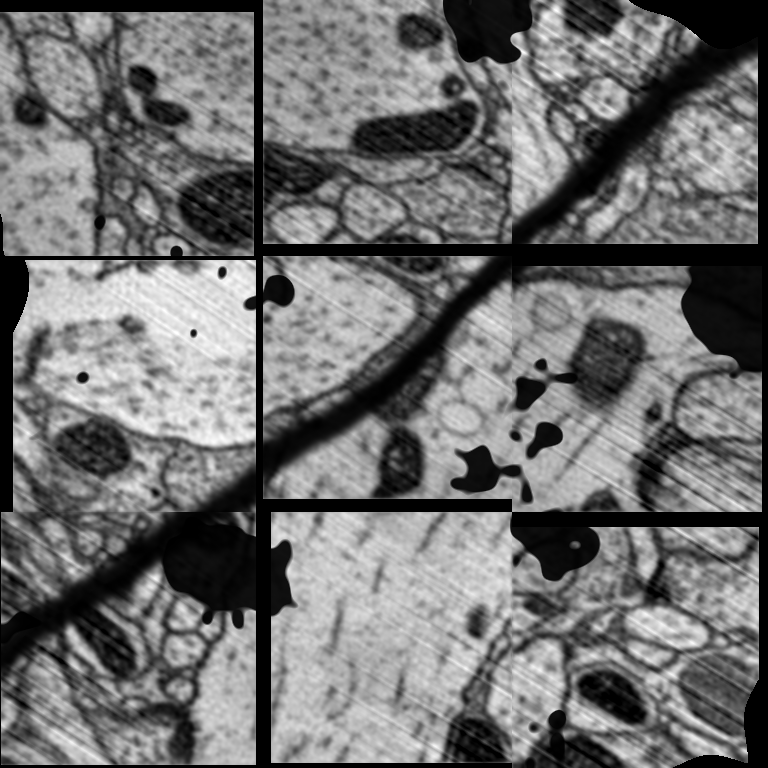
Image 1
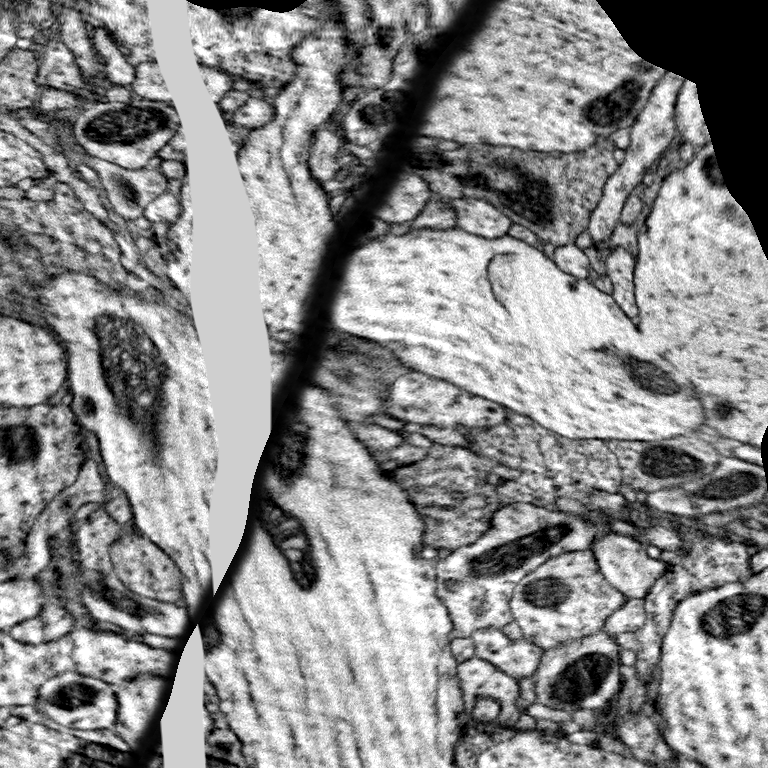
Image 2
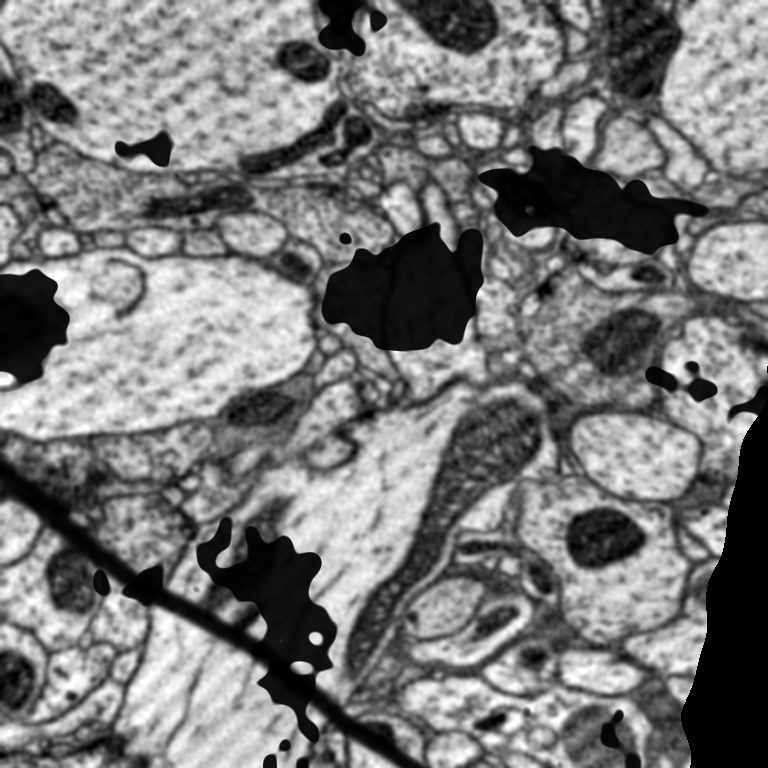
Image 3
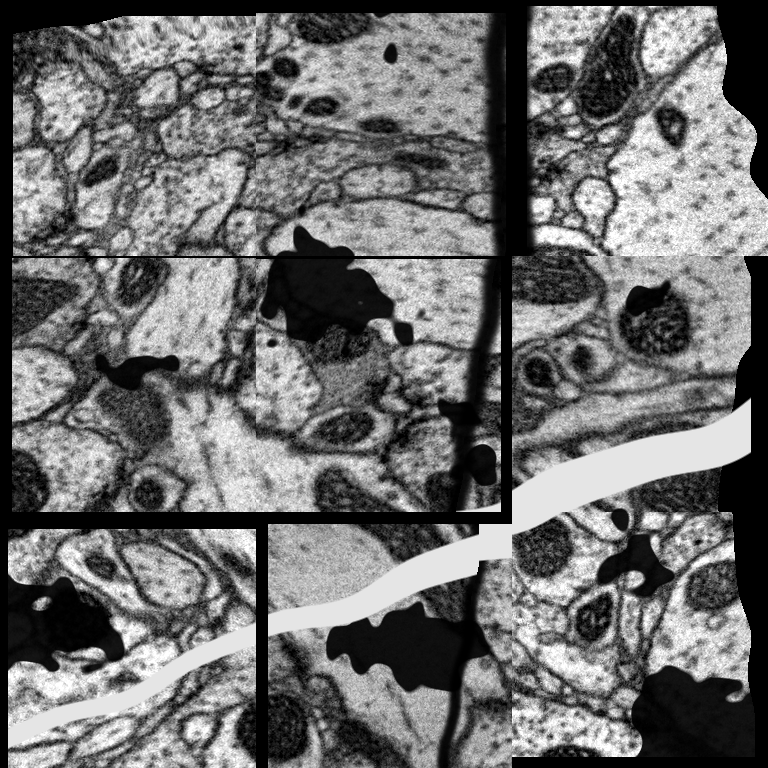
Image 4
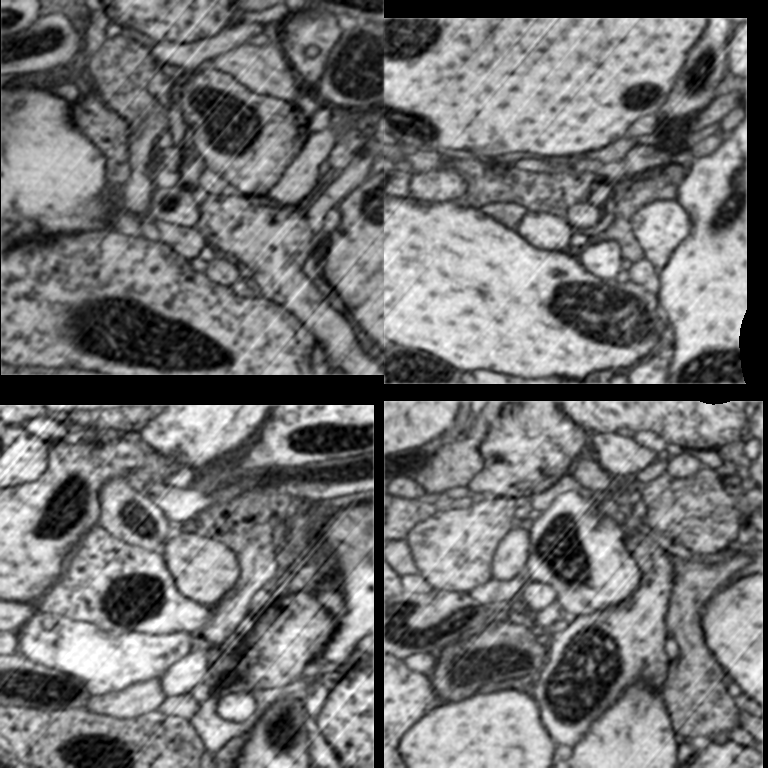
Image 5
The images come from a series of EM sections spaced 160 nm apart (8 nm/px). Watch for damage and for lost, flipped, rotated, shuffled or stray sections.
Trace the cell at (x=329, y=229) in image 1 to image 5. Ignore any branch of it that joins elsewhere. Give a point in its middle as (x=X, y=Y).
(x=548, y=232)

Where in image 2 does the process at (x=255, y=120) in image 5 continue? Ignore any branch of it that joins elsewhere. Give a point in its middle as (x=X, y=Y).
(x=560, y=599)

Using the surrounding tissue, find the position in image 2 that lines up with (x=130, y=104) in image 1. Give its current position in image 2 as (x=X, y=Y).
(x=635, y=112)

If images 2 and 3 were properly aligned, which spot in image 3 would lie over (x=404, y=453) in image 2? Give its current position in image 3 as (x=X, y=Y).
(x=184, y=508)

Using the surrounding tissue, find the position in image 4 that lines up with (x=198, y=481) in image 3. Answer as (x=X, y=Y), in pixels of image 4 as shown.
(x=389, y=401)

